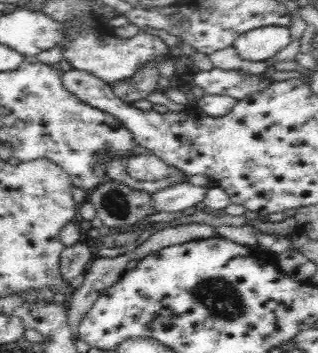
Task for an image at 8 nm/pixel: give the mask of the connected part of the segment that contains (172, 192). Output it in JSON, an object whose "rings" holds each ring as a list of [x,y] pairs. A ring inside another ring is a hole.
{"rings":[[[211,180],[204,187],[195,186],[189,181],[179,182],[173,186],[167,186],[152,196],[152,209],[161,212],[183,212],[190,207],[201,205],[206,190],[215,186]]]}

